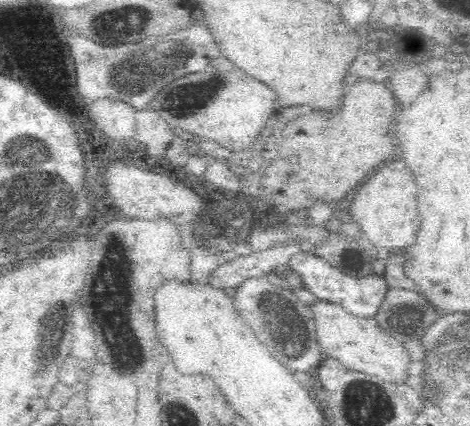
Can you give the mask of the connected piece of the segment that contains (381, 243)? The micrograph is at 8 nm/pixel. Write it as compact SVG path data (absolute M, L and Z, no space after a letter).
M393 161L383 165L353 197L351 215L355 221L351 225L361 225L361 230L377 247L409 247L421 229L421 217L417 211L417 187L403 161Z

